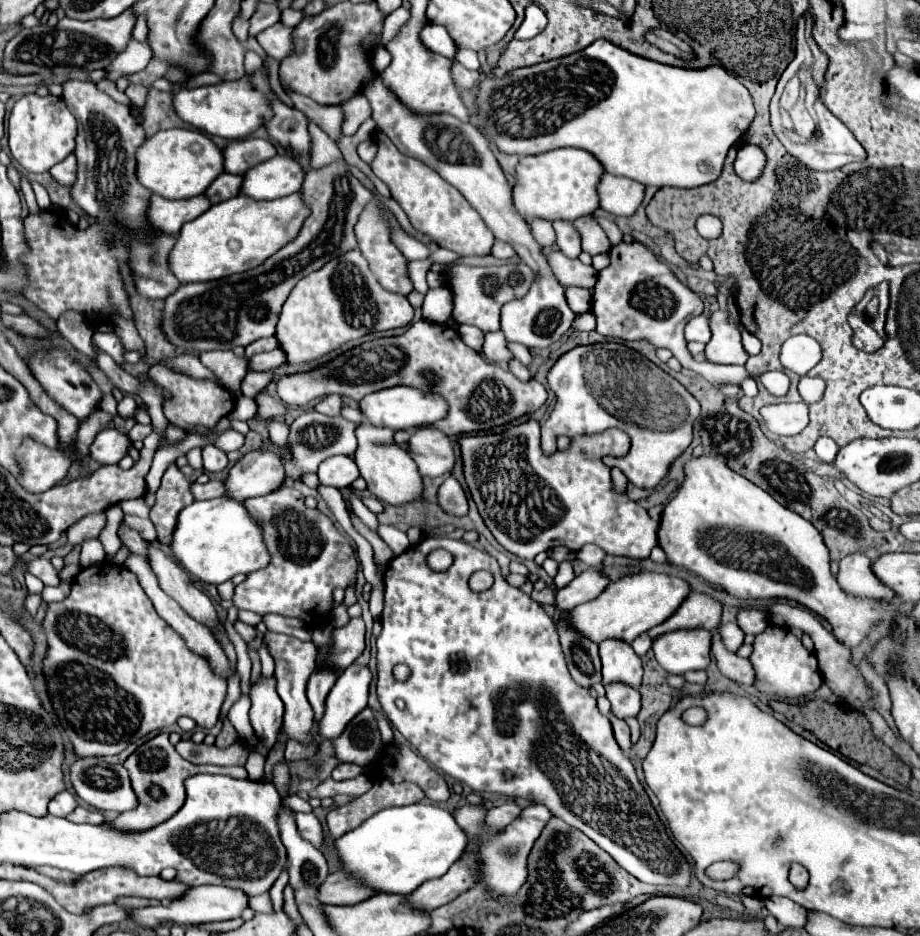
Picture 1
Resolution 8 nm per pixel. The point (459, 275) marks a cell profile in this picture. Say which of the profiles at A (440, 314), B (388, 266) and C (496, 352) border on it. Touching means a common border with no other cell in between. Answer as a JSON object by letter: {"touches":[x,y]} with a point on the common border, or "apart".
{"A":{"touches":[450,299]},"B":"apart","C":{"touches":[492,331]}}

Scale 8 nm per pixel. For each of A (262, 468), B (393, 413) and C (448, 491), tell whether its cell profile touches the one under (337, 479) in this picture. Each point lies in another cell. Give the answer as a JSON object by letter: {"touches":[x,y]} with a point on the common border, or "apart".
{"A":"apart","B":"apart","C":"apart"}

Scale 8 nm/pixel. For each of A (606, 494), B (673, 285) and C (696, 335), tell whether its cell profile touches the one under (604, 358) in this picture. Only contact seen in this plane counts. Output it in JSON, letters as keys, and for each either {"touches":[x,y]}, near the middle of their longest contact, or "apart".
{"A":{"touches":[604,431]},"B":{"touches":[615,339]},"C":"apart"}

